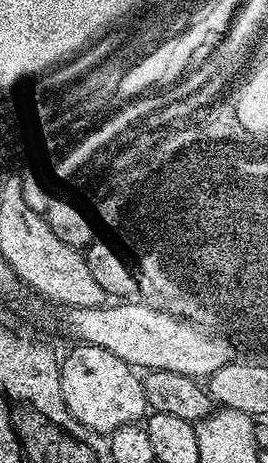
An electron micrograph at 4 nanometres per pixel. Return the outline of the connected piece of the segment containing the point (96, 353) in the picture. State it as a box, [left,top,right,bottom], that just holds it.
[59,343,149,435]

